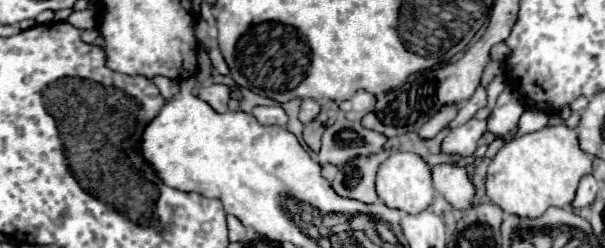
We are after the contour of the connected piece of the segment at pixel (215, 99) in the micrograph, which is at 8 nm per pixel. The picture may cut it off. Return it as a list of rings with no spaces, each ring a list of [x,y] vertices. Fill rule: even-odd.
[[[209,84],[209,86],[199,86],[199,94],[201,100],[209,102],[217,112],[227,112],[227,102],[231,98],[231,88],[223,86],[223,84]]]

